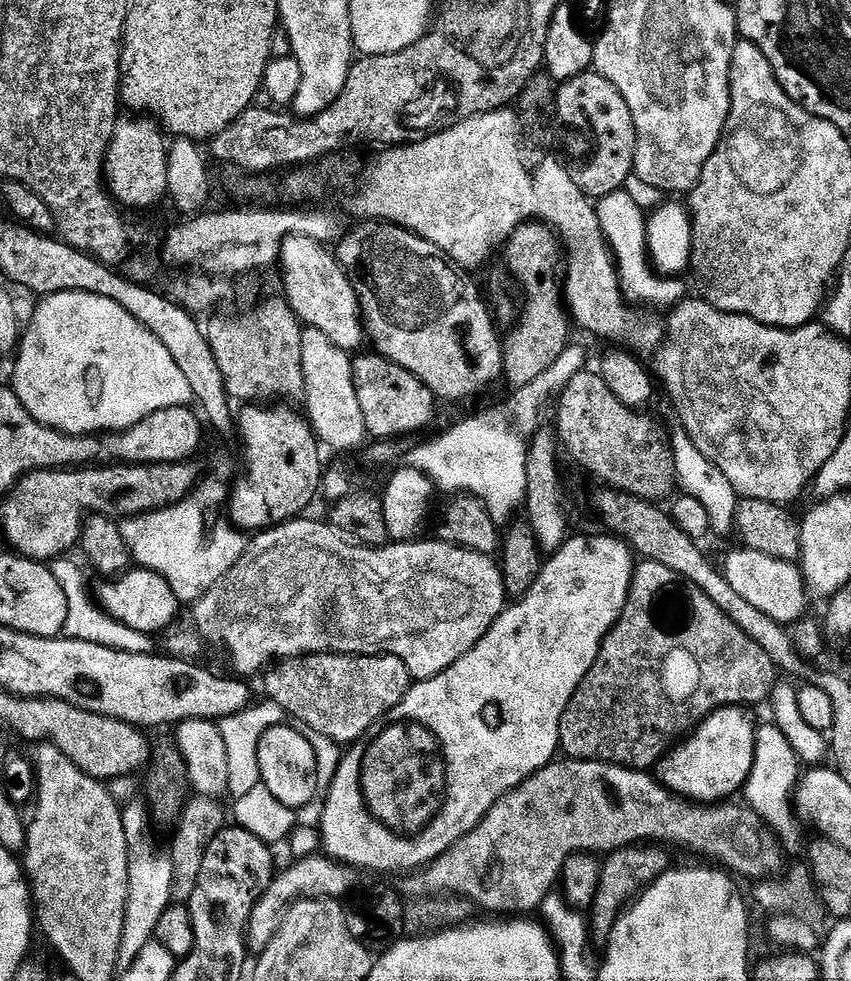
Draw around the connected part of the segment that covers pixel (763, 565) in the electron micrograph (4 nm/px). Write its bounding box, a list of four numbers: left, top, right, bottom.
[722,548,805,626]

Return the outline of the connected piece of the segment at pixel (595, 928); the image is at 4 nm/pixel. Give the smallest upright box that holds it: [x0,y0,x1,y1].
[590,844,671,943]

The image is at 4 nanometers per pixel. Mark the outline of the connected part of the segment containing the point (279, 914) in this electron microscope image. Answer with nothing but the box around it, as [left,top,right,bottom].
[246,854,357,954]

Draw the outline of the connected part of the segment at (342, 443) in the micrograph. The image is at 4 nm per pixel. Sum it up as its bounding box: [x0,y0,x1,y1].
[302,327,369,452]

